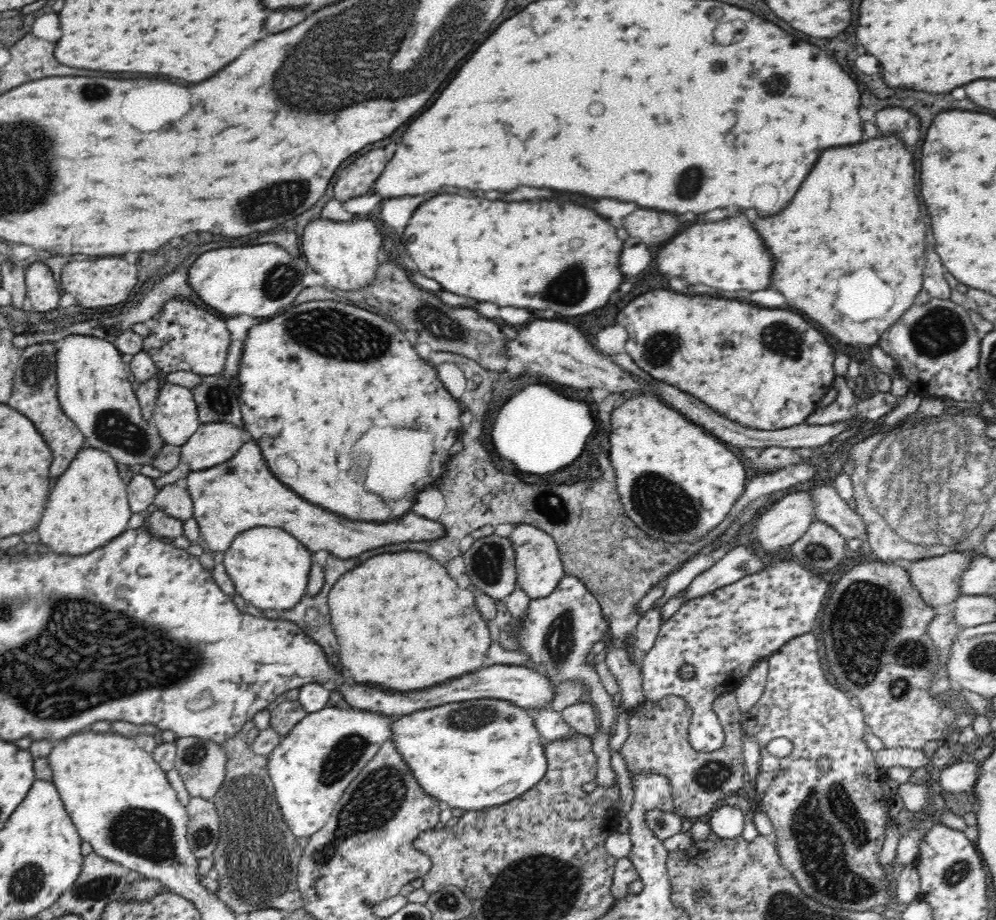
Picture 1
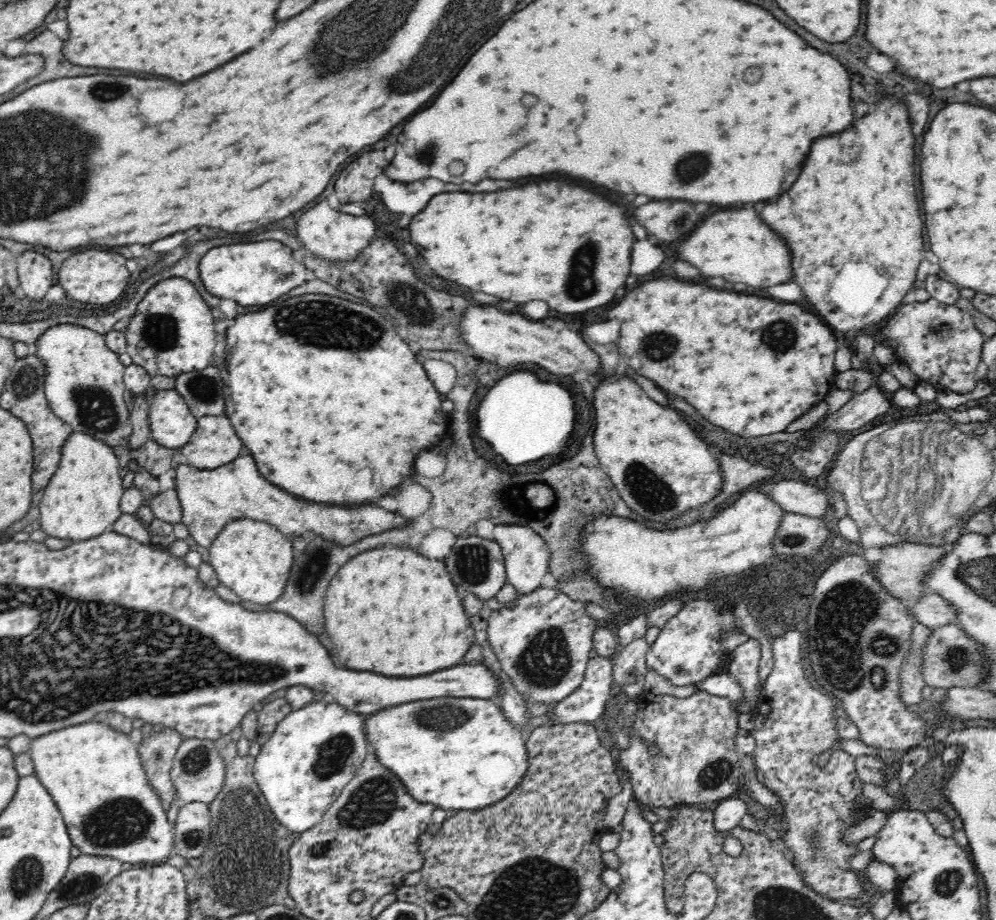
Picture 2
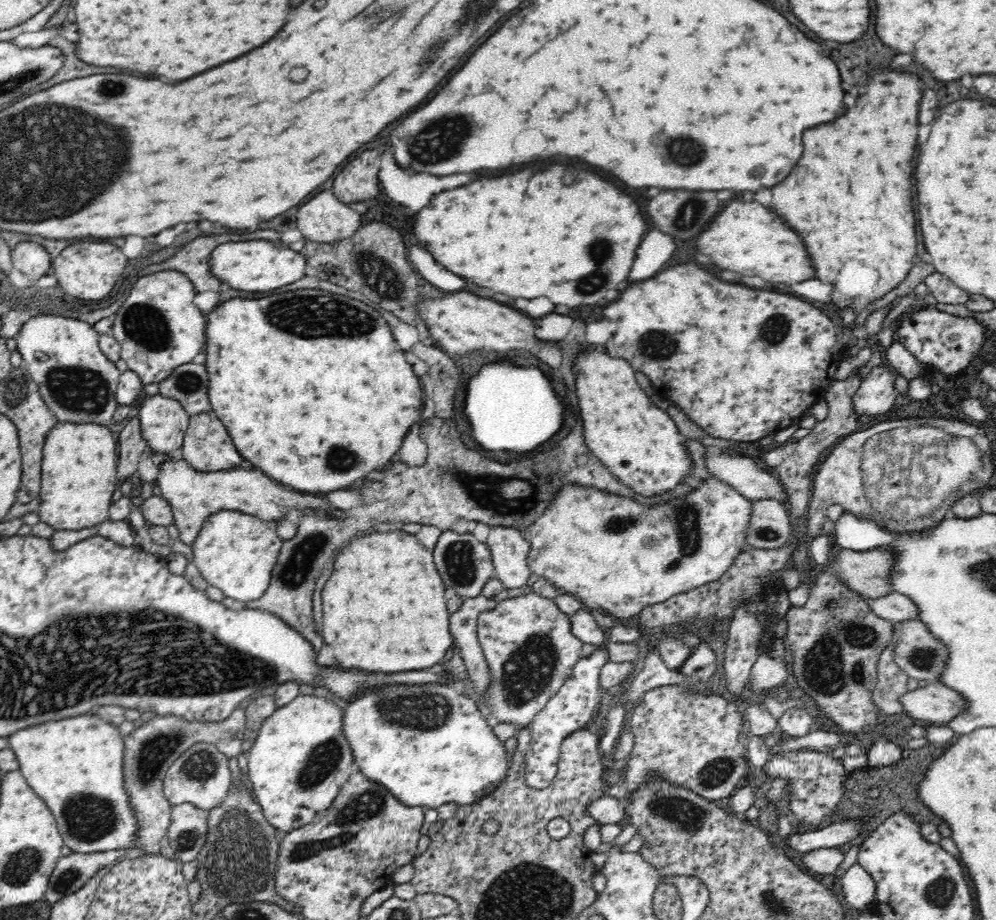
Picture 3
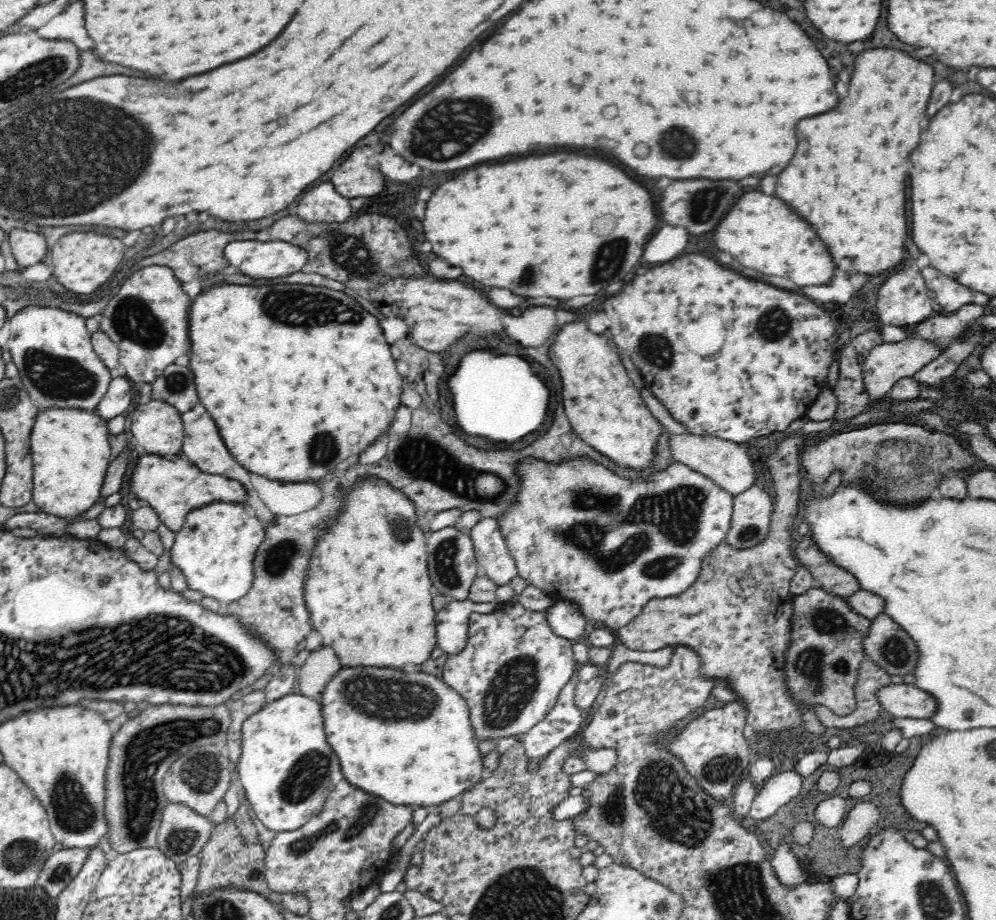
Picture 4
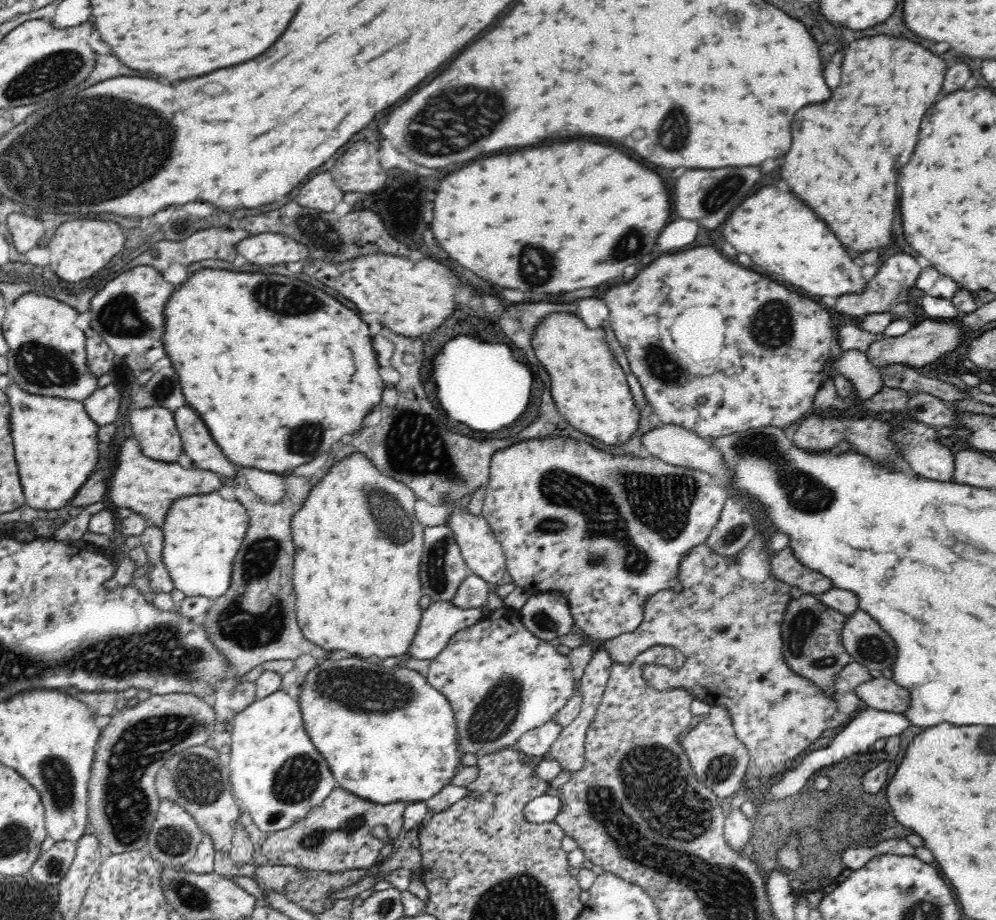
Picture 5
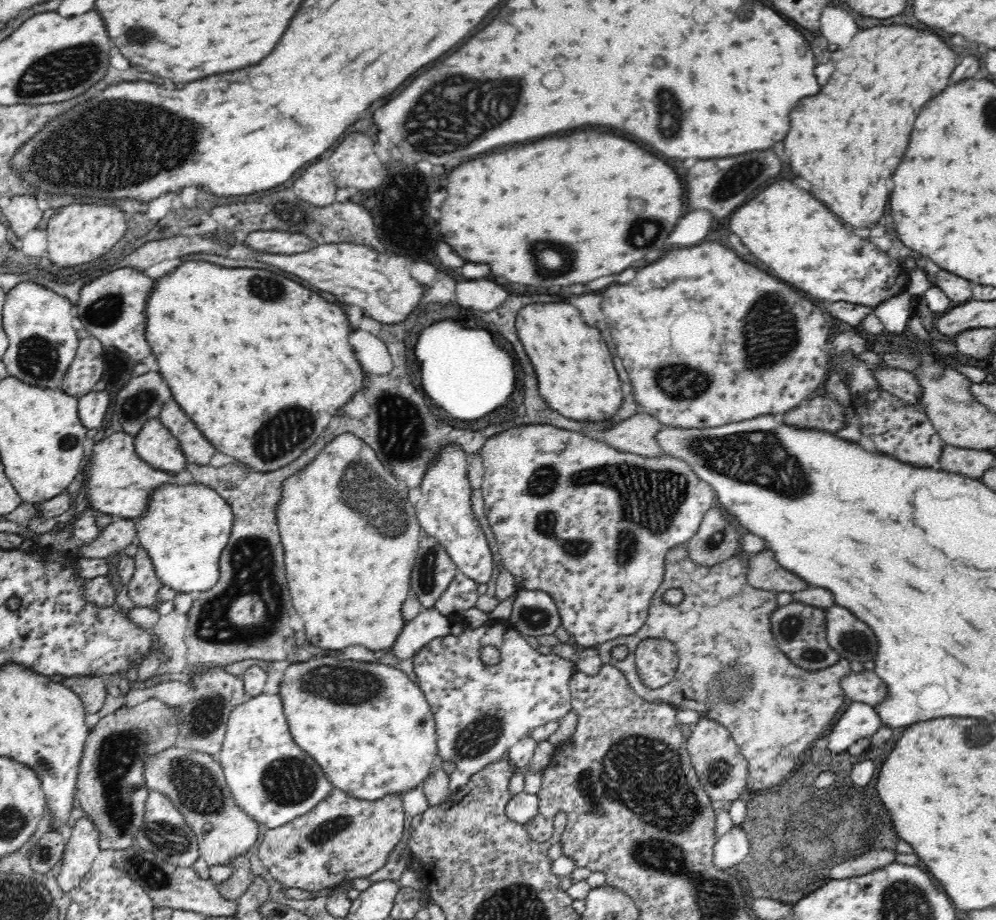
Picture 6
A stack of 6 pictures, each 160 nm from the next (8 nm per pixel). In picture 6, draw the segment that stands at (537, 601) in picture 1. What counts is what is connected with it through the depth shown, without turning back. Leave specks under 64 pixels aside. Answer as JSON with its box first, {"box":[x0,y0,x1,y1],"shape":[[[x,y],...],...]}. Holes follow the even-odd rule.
{"box":[412,620,576,791],"shape":[[[488,620],[484,625],[477,629],[464,629],[458,636],[446,635],[429,641],[424,647],[420,648],[414,656],[412,656],[412,669],[416,675],[415,682],[417,683],[426,701],[428,707],[432,711],[434,717],[434,727],[436,727],[436,749],[438,749],[438,758],[440,761],[448,761],[454,765],[453,771],[449,775],[449,788],[454,791],[462,788],[470,780],[470,777],[477,772],[480,772],[485,766],[492,764],[494,761],[500,761],[507,757],[507,752],[518,742],[523,736],[532,732],[535,728],[543,727],[545,724],[560,721],[568,712],[571,711],[571,694],[568,687],[568,680],[572,676],[576,663],[570,662],[567,658],[562,658],[554,653],[540,654],[535,649],[528,645],[528,642],[522,638],[522,634],[518,632],[509,621],[492,622]],[[492,646],[496,648],[500,654],[500,660],[496,664],[486,665],[480,657],[482,648]]]}

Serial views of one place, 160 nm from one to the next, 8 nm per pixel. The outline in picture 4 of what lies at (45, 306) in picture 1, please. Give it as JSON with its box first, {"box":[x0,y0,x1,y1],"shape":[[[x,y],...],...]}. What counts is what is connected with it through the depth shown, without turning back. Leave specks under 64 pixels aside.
{"box":[9,228,48,268],"shape":[[[12,228],[9,243],[15,259],[23,268],[40,262],[48,252],[46,238],[41,233],[28,229]]]}

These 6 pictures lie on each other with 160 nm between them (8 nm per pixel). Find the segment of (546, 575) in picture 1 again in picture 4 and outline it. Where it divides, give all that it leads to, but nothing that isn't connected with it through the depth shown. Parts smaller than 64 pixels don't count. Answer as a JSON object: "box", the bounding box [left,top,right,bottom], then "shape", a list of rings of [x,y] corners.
{"box":[466,517,517,585],"shape":[[[481,517],[466,532],[470,535],[480,573],[497,585],[508,584],[517,575],[516,561],[506,548],[496,518]]]}

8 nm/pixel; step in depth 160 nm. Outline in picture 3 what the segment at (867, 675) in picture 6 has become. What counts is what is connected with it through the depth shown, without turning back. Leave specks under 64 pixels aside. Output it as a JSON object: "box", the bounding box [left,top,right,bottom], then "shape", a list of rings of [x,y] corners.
{"box":[900,682,964,724],"shape":[[[940,682],[904,692],[900,698],[902,712],[919,723],[945,724],[964,710],[964,699],[956,690]]]}

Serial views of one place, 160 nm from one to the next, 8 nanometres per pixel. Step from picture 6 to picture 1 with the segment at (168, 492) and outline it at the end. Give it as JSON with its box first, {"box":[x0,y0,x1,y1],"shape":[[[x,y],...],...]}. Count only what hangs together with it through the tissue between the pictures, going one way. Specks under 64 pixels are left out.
{"box":[222,526,312,610],"shape":[[[254,526],[236,534],[230,548],[224,550],[222,564],[228,577],[232,579],[232,585],[242,598],[254,604],[261,610],[288,610],[292,608],[304,596],[306,584],[308,584],[308,572],[310,572],[310,558],[312,552],[304,547],[300,541],[280,528],[272,526]]]}

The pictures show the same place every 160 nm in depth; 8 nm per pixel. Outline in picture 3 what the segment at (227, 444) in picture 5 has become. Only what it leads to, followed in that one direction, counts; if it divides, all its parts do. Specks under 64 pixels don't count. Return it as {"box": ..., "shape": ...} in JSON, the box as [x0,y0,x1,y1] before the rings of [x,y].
{"box":[204,290,422,494],"shape":[[[292,290],[278,292],[262,298],[230,298],[216,304],[210,312],[206,312],[206,350],[204,366],[208,374],[208,399],[216,416],[226,424],[236,450],[258,470],[262,470],[272,480],[290,486],[294,491],[324,494],[344,488],[354,487],[376,476],[399,452],[402,434],[408,432],[416,422],[420,422],[422,410],[422,388],[418,376],[412,372],[412,366],[406,362],[404,352],[396,344],[390,326],[386,320],[358,299],[340,294],[332,294],[326,290]]]}

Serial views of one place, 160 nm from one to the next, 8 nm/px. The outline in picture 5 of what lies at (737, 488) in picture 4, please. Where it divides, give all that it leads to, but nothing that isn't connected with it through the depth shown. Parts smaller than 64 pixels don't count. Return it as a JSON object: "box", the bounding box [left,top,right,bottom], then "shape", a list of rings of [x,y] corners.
{"box":[641,423,727,485],"shape":[[[664,423],[663,426],[655,427],[642,434],[641,441],[650,455],[662,459],[662,461],[669,465],[702,470],[718,479],[723,485],[727,485],[726,467],[724,467],[724,459],[722,459],[720,451],[708,446],[709,444],[694,432],[680,428],[674,424]]]}

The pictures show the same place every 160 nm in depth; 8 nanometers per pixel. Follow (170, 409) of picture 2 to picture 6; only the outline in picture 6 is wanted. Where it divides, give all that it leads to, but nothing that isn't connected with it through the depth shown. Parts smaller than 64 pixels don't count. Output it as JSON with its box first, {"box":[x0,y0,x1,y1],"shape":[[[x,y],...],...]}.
{"box":[134,418,186,475],"shape":[[[158,418],[148,419],[145,423],[140,434],[134,439],[136,454],[156,470],[172,473],[172,475],[186,470],[186,457],[178,440],[160,423]]]}

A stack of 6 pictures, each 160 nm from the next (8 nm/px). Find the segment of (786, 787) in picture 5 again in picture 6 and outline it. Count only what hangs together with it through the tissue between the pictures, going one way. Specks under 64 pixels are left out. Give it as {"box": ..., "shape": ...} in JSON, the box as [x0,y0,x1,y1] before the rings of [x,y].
{"box":[826,701,882,754],"shape":[[[852,701],[826,736],[827,750],[834,754],[845,752],[850,744],[874,734],[878,728],[882,728],[882,721],[874,707],[865,702]]]}

